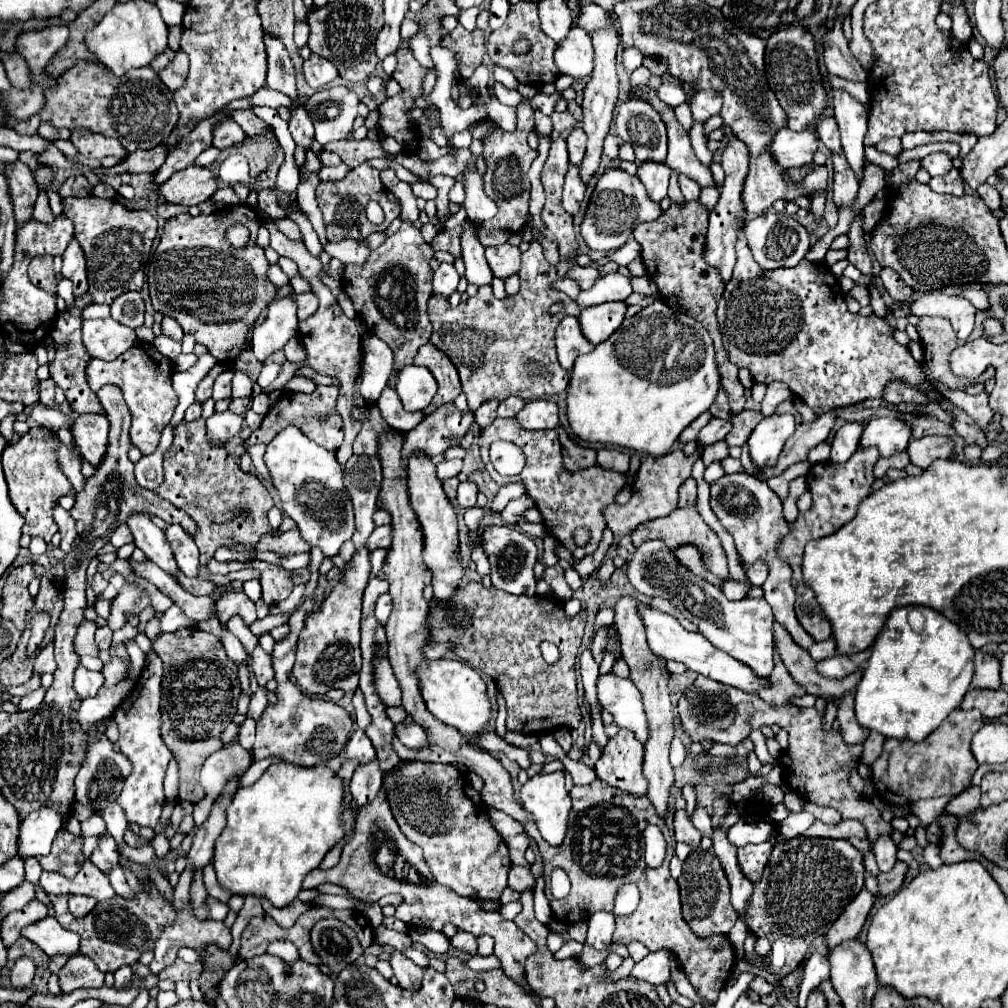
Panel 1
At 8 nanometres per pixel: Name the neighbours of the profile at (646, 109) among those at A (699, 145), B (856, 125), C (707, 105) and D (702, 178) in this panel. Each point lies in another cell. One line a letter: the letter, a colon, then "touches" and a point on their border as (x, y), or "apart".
A: apart
B: apart
C: apart
D: touches (663, 122)

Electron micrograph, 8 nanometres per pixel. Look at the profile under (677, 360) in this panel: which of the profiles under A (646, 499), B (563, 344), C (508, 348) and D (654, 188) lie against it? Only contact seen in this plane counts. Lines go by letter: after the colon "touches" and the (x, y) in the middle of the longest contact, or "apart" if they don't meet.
A: touches (656, 456)
B: touches (579, 355)
C: touches (568, 382)
D: apart

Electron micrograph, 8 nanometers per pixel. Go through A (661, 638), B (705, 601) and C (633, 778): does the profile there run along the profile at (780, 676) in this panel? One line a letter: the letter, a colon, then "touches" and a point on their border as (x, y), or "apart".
A: touches (766, 686)
B: touches (774, 664)
C: apart

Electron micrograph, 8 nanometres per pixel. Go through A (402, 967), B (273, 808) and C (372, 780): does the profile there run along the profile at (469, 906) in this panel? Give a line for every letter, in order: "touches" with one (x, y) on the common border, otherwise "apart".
A: apart
B: touches (307, 874)
C: touches (372, 800)

